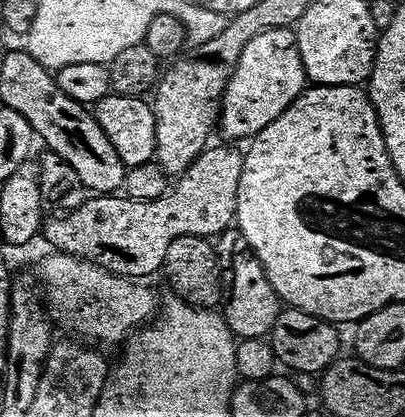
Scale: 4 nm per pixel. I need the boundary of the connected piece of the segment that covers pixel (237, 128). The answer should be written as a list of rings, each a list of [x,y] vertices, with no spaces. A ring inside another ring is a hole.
[[[289,28],[269,29],[247,44],[239,65],[235,69],[226,93],[222,97],[220,129],[234,143],[253,139],[270,126],[273,121],[283,117],[299,100],[298,96],[308,86],[306,68],[296,44],[296,37]]]

